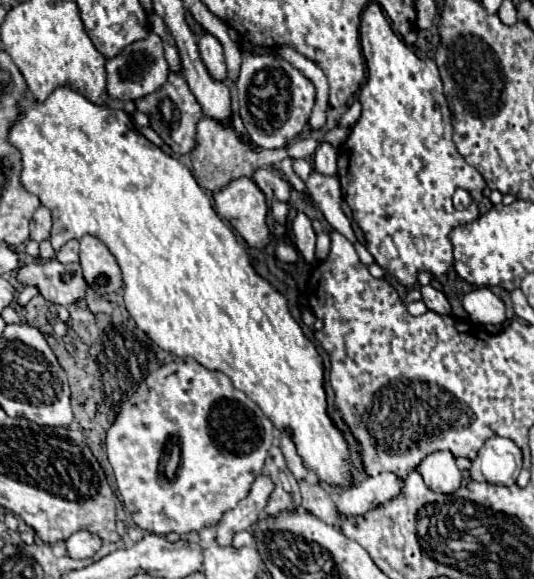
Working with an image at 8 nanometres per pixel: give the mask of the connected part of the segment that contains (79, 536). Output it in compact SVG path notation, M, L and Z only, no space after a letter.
M77 531L67 539L67 551L73 559L87 559L103 545L101 537L91 531Z

